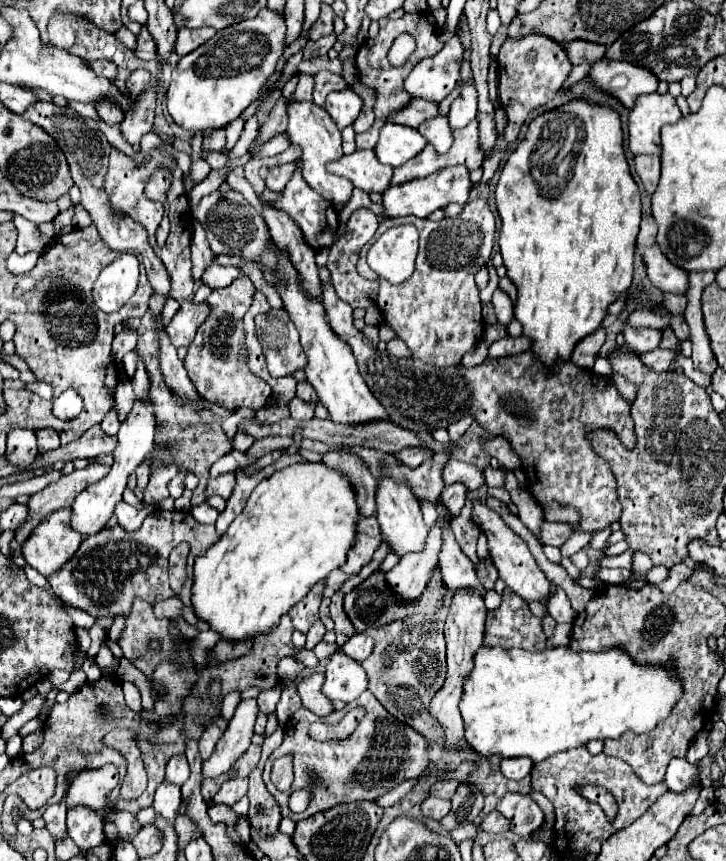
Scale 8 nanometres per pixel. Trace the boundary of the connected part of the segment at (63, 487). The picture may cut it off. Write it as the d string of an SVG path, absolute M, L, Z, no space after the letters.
M92 464L84 470L74 470L72 474L62 476L60 480L48 484L44 490L32 494L30 500L26 502L28 518L16 530L16 542L24 544L24 540L32 534L32 528L36 528L36 524L40 524L40 520L44 516L48 516L48 512L54 512L54 510L60 510L60 508L70 508L74 498L84 488L88 488L90 484L104 478L108 474L108 470L110 470L110 466Z

